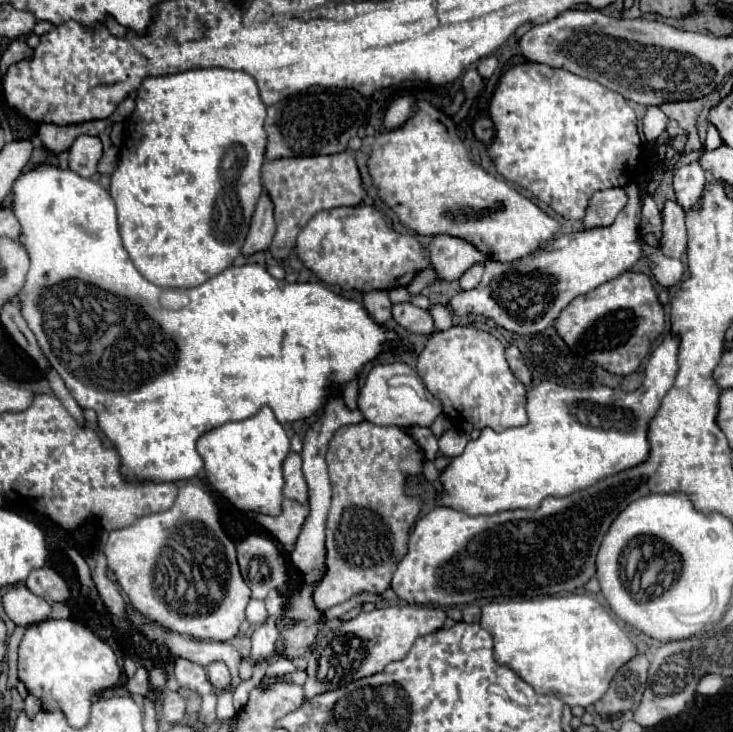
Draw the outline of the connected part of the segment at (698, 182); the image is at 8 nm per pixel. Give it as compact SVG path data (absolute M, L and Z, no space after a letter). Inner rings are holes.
M698 163L682 165L674 171L676 201L682 205L684 211L692 209L692 205L700 201L704 185L706 185L706 173L704 169L700 169Z

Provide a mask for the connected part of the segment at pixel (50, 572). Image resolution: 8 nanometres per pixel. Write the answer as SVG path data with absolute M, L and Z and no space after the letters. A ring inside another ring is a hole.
M40 567L40 569L30 571L26 585L32 593L36 593L38 597L42 597L48 603L54 603L54 601L64 603L70 597L68 585L52 567Z

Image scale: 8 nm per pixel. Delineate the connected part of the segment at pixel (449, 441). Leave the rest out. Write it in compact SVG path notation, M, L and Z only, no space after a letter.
M456 429L444 431L444 435L438 439L440 443L440 453L446 457L456 457L464 451L464 445L470 441L468 433L460 433Z

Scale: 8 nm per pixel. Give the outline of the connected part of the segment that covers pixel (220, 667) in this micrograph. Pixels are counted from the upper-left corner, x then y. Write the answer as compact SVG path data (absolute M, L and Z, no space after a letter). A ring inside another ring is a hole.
M214 661L214 663L208 665L206 671L208 671L208 677L210 677L210 681L212 681L214 687L224 689L224 687L230 683L230 671L228 671L226 663L222 663L222 661Z

